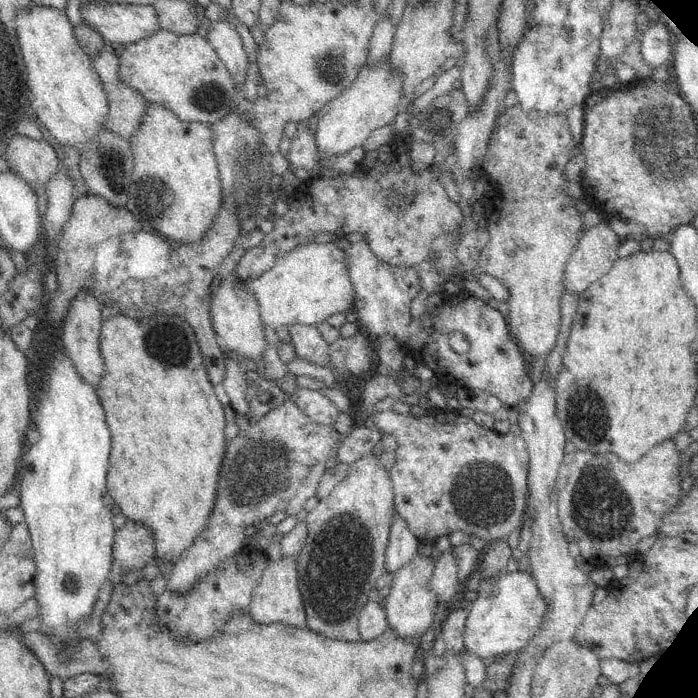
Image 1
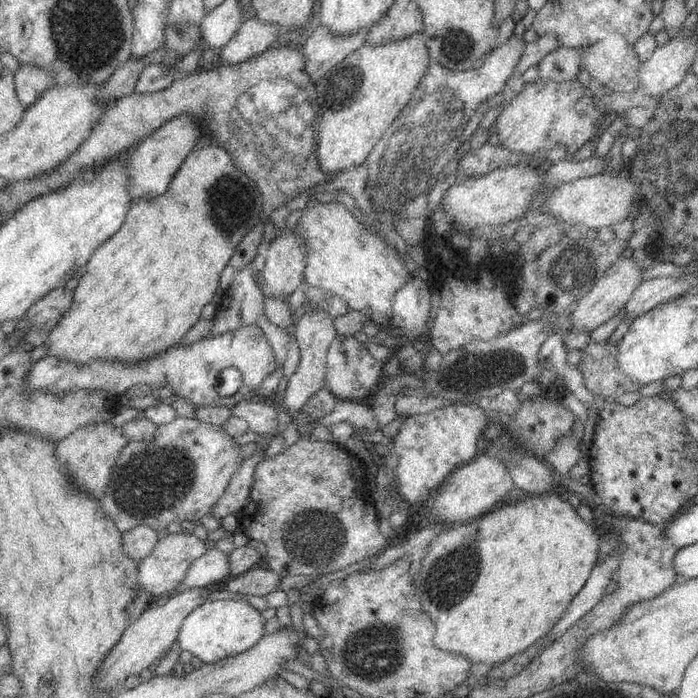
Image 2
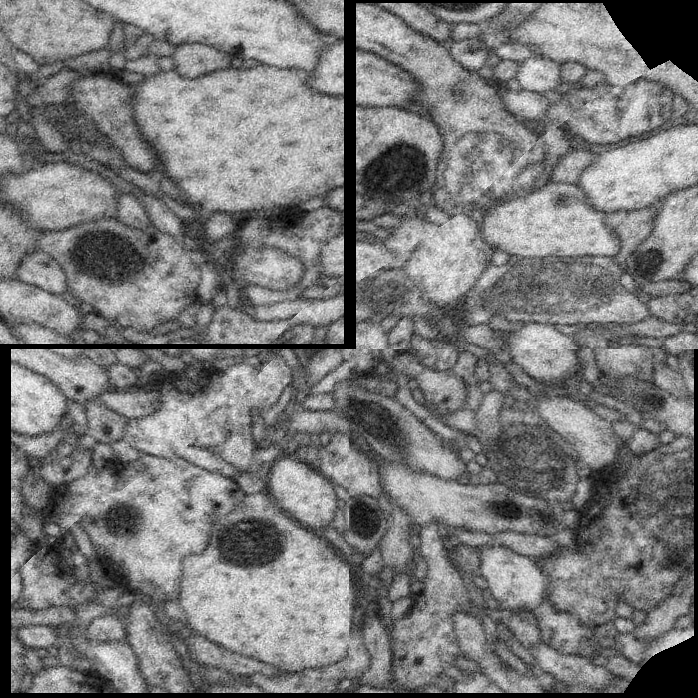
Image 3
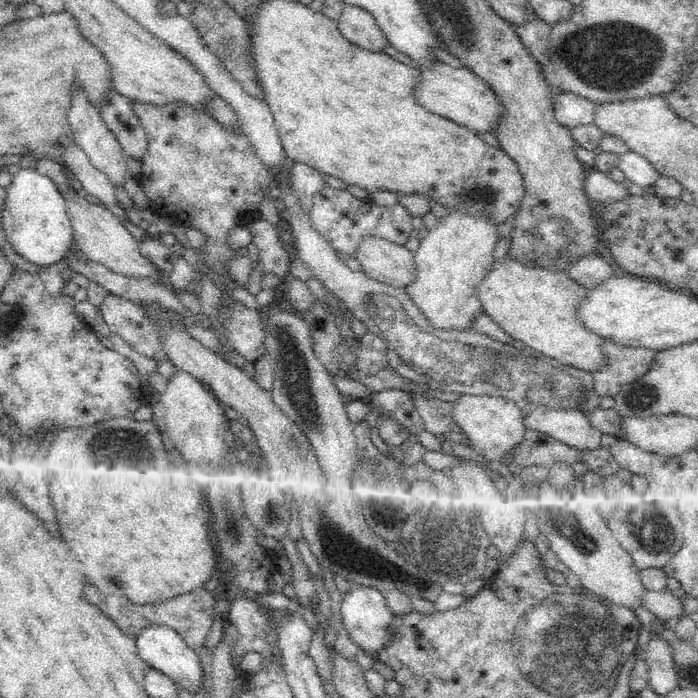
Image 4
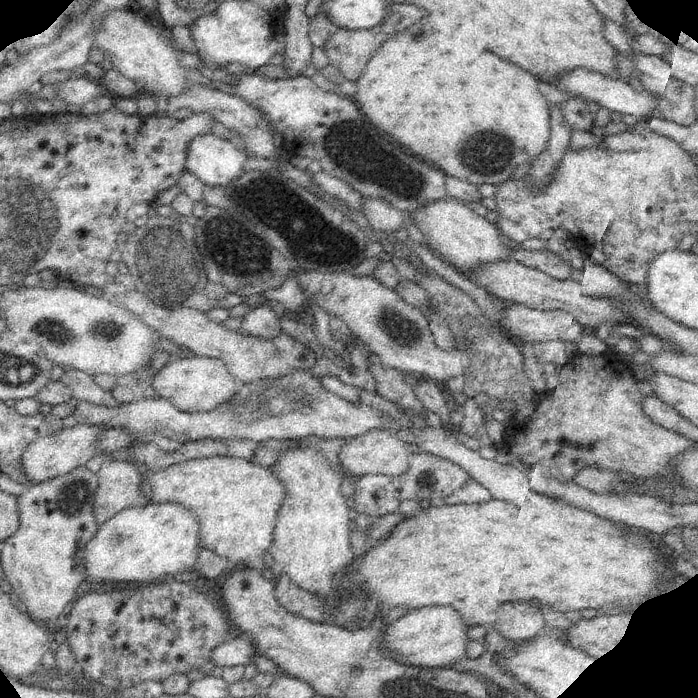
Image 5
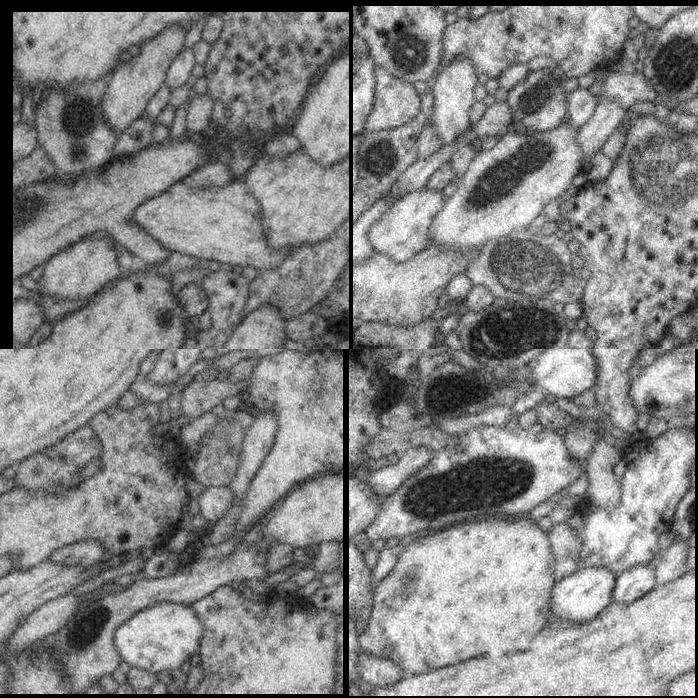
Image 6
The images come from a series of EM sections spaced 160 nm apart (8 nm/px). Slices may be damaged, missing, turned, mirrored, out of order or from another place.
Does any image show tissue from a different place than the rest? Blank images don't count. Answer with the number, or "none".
none

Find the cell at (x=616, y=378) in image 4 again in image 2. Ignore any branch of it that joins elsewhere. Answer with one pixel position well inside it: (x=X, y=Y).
(x=403, y=19)

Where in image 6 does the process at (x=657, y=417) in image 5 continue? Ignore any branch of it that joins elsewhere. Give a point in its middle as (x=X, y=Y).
(x=89, y=553)

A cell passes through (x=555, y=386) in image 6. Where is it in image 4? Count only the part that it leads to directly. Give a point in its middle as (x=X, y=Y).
(x=365, y=617)

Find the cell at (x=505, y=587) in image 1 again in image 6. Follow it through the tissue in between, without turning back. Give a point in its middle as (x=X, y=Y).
(x=164, y=637)

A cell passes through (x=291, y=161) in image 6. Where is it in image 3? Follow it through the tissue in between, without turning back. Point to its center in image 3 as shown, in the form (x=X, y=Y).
(x=556, y=220)

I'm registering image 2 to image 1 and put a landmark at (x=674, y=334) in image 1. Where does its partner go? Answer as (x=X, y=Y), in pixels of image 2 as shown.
(x=564, y=586)

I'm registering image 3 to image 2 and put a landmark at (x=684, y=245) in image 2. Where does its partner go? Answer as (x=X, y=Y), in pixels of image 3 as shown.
(x=623, y=563)

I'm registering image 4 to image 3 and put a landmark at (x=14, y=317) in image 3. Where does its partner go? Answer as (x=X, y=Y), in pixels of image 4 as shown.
(x=85, y=169)

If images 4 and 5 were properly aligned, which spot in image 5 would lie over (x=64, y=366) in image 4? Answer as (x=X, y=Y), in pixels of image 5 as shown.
(x=571, y=195)

